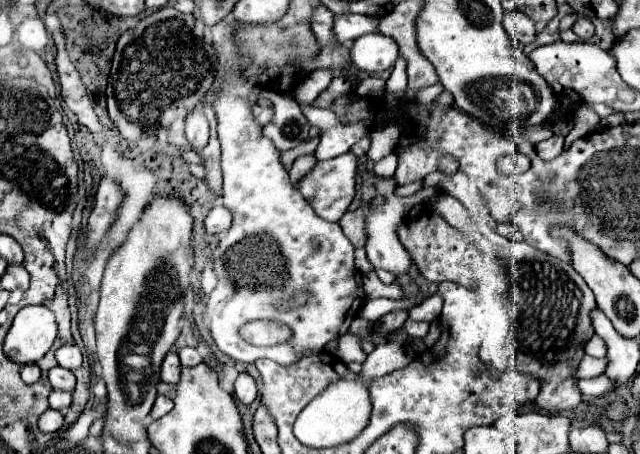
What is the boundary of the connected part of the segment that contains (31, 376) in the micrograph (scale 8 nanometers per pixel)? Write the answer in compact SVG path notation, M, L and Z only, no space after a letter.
M30 363L30 365L24 365L24 367L22 367L20 375L22 375L22 381L24 381L24 383L36 383L42 373L40 373L40 367L38 367L38 365Z

